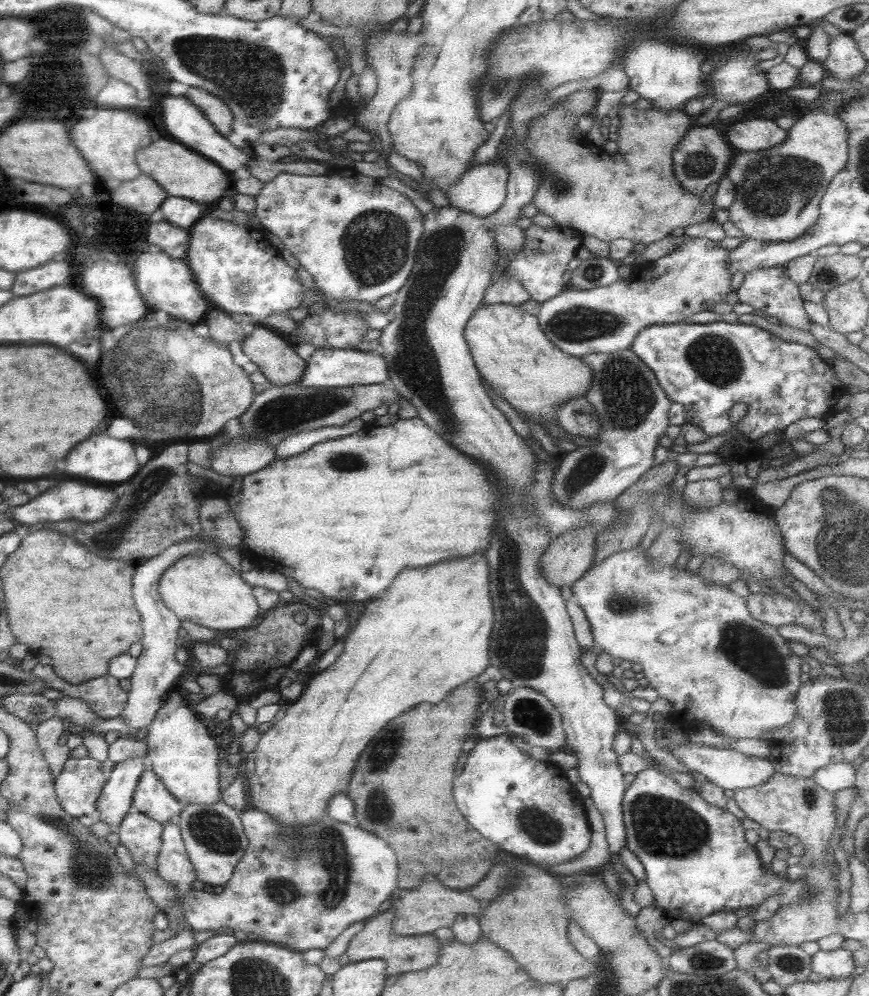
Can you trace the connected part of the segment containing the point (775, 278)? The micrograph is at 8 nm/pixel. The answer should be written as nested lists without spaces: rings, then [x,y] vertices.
[[[784,266],[761,268],[744,274],[744,279],[735,294],[741,304],[749,304],[751,308],[761,310],[763,314],[777,318],[781,325],[804,331],[809,328],[810,320],[803,310],[804,300],[797,293],[797,284],[789,280]]]

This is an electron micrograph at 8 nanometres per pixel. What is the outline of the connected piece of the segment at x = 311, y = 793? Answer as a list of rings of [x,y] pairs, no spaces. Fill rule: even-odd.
[[[473,554],[473,556],[467,556],[467,558],[452,558],[431,566],[401,570],[397,573],[393,582],[380,595],[373,600],[369,600],[367,605],[365,605],[365,611],[357,619],[355,626],[350,626],[343,635],[344,641],[341,652],[337,655],[333,664],[330,664],[318,674],[313,673],[309,675],[307,685],[302,687],[300,696],[289,703],[283,718],[275,721],[270,729],[261,735],[256,746],[252,748],[250,753],[246,753],[245,759],[241,761],[243,776],[246,780],[246,794],[251,809],[257,809],[266,815],[273,816],[278,822],[278,826],[285,825],[289,830],[294,830],[295,827],[302,827],[320,819],[321,814],[325,815],[324,810],[327,806],[327,800],[347,786],[351,768],[353,768],[359,752],[381,730],[381,726],[385,726],[391,719],[395,719],[397,716],[405,713],[405,710],[413,708],[419,702],[435,704],[443,700],[443,697],[456,686],[476,678],[490,665],[488,650],[489,634],[491,634],[492,629],[493,607],[488,591],[489,566],[487,566],[483,556],[482,554]]]

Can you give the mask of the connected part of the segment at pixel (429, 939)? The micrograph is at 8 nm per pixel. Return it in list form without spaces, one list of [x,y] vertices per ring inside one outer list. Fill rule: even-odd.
[[[389,908],[382,914],[375,913],[371,918],[365,920],[361,931],[349,940],[344,953],[350,963],[370,959],[381,960],[385,962],[385,975],[393,977],[430,967],[437,962],[440,950],[440,944],[432,935],[395,935],[393,933],[393,912],[392,908]]]

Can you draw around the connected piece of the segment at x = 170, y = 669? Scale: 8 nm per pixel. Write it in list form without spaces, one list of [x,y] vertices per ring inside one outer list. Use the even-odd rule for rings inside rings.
[[[195,536],[185,539],[184,541],[172,544],[159,554],[152,556],[149,560],[139,562],[133,569],[133,580],[131,580],[131,594],[133,599],[133,608],[139,613],[141,627],[141,651],[139,656],[135,657],[136,663],[129,677],[129,691],[126,692],[126,701],[123,712],[119,714],[119,718],[123,720],[125,726],[129,730],[137,730],[137,728],[145,728],[151,724],[157,710],[161,706],[163,699],[166,697],[167,690],[171,688],[171,684],[178,680],[187,672],[199,672],[204,668],[215,668],[215,666],[223,666],[230,660],[229,653],[218,647],[213,642],[201,642],[198,645],[195,654],[199,660],[200,668],[194,667],[194,664],[187,666],[175,661],[175,650],[177,650],[177,629],[180,626],[180,620],[168,608],[162,605],[157,592],[158,579],[161,574],[177,562],[178,558],[195,552],[196,550],[209,551],[210,544],[207,541],[196,539]]]

